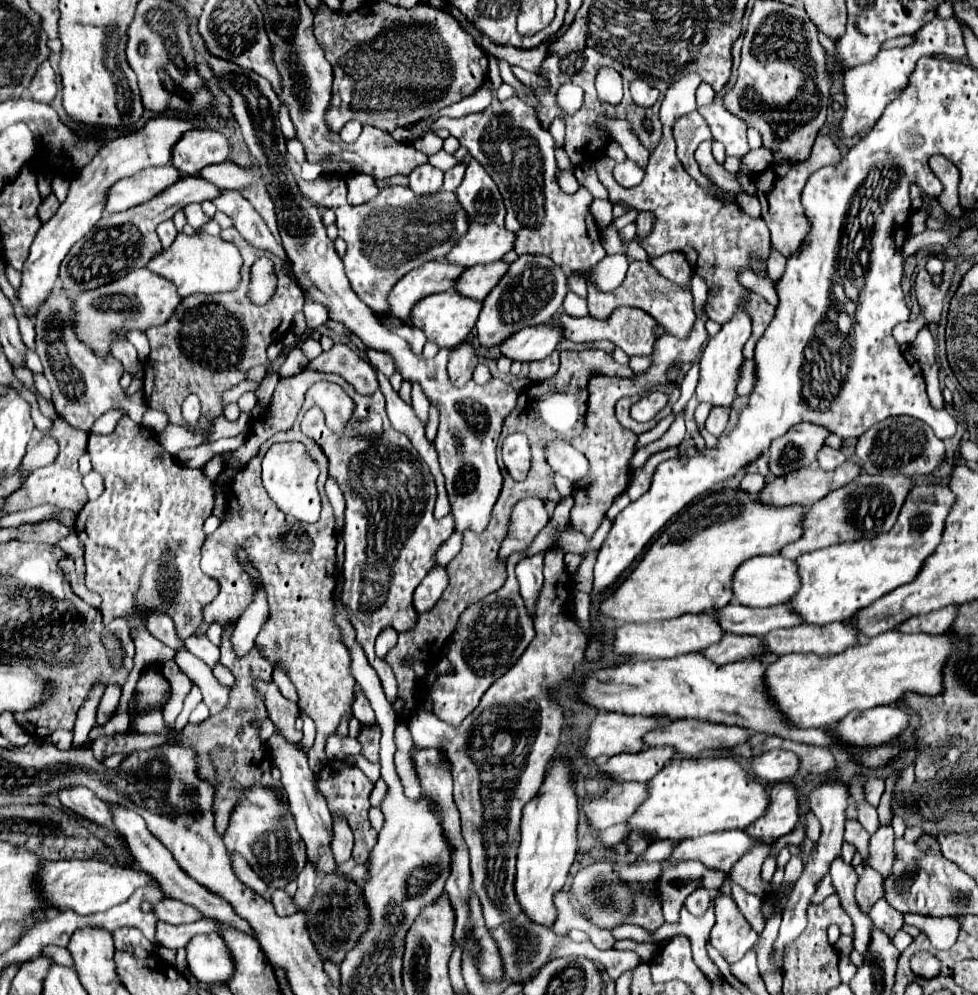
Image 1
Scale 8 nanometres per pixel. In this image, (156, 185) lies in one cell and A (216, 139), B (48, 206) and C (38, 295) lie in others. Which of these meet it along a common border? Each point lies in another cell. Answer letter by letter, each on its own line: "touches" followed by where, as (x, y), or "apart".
A: touches (176, 168)
B: apart
C: touches (128, 177)

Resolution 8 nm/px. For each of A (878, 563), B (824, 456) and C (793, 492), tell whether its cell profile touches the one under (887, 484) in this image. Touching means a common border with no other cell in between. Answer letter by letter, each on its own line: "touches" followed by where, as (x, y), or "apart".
A: touches (860, 537)
B: apart
C: touches (835, 489)

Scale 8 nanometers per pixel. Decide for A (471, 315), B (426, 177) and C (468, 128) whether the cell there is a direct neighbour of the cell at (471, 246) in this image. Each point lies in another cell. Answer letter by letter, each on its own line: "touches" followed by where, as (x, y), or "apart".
A: apart
B: apart
C: touches (513, 233)

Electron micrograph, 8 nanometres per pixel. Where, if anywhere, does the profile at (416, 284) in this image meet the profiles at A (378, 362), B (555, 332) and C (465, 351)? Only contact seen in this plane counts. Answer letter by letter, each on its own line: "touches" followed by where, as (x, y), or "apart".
A: apart
B: apart
C: apart

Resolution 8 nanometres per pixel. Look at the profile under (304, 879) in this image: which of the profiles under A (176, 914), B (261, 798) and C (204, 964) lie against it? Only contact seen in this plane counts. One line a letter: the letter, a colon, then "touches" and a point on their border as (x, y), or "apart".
A: apart
B: touches (300, 869)
C: apart

